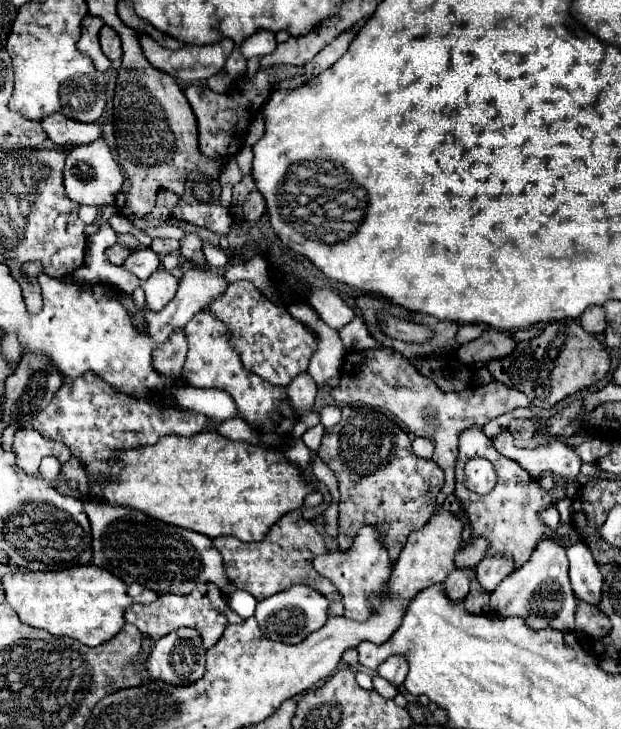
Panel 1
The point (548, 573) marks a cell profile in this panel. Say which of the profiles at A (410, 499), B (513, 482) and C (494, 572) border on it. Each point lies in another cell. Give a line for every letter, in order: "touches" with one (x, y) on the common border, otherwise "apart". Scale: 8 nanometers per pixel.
A: apart
B: touches (532, 550)
C: touches (501, 580)

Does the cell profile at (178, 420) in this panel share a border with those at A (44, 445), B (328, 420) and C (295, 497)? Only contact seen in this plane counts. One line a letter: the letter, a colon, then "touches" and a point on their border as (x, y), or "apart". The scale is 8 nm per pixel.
A: touches (52, 439)
B: apart
C: touches (191, 435)

